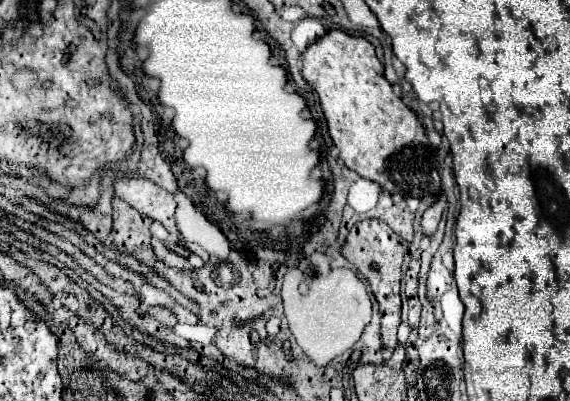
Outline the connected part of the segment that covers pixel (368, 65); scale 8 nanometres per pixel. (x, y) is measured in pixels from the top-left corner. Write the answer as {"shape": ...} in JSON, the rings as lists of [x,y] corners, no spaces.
{"shape":[[[331,29],[307,47],[303,55],[303,77],[319,93],[329,135],[345,165],[357,175],[379,183],[391,195],[401,195],[401,187],[393,183],[385,159],[393,151],[401,155],[405,147],[425,147],[427,135],[417,115],[393,93],[391,83],[383,75],[383,65],[375,55],[375,47],[365,37]]]}

